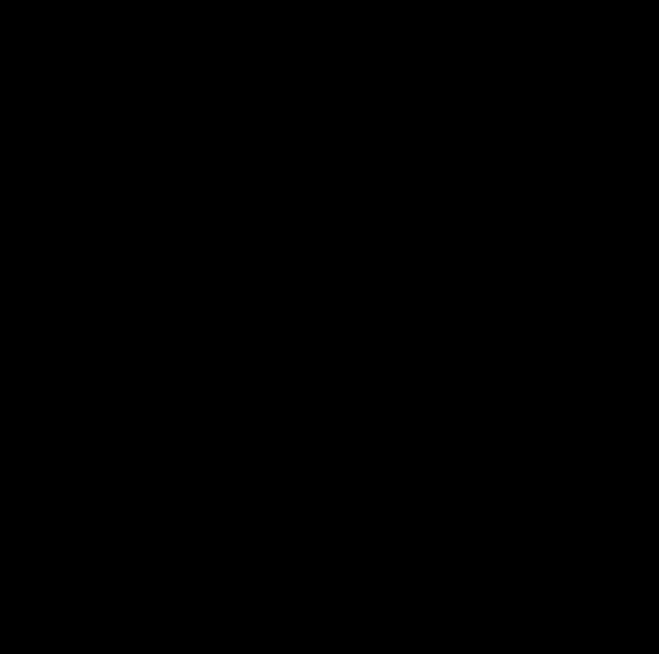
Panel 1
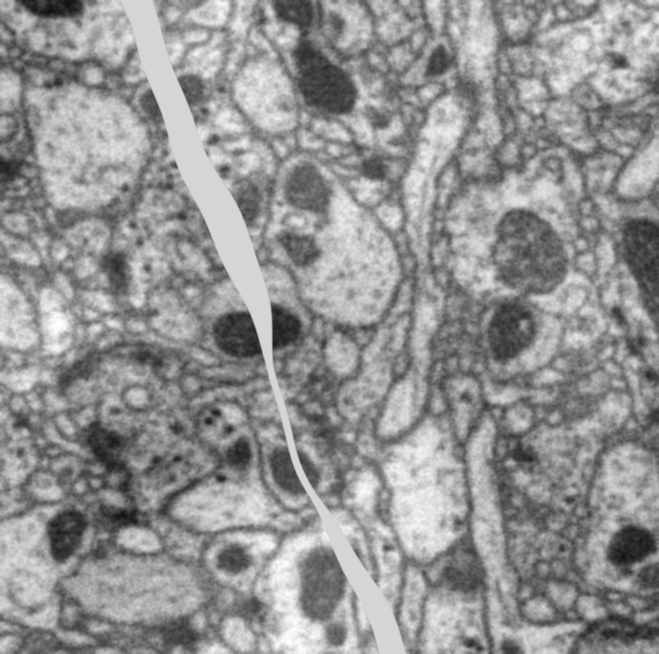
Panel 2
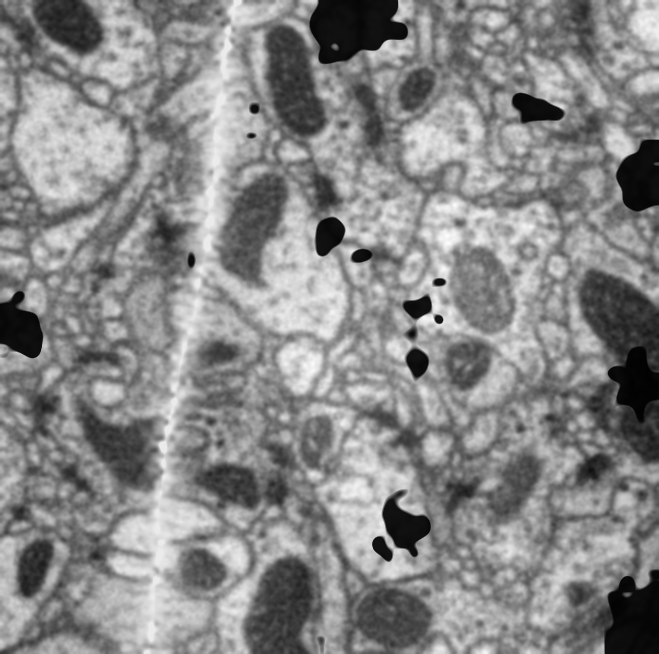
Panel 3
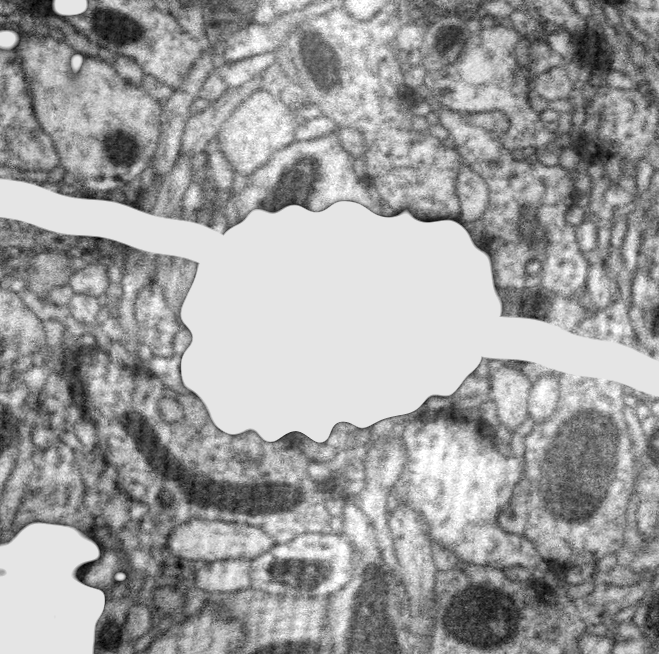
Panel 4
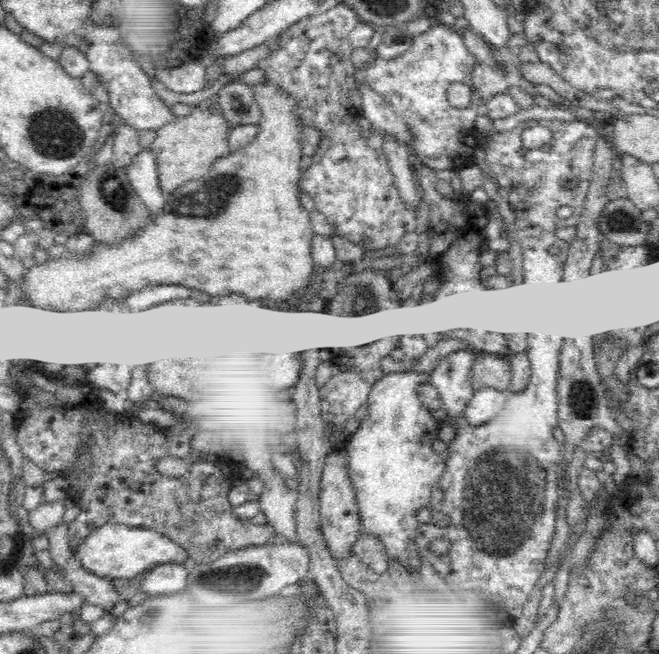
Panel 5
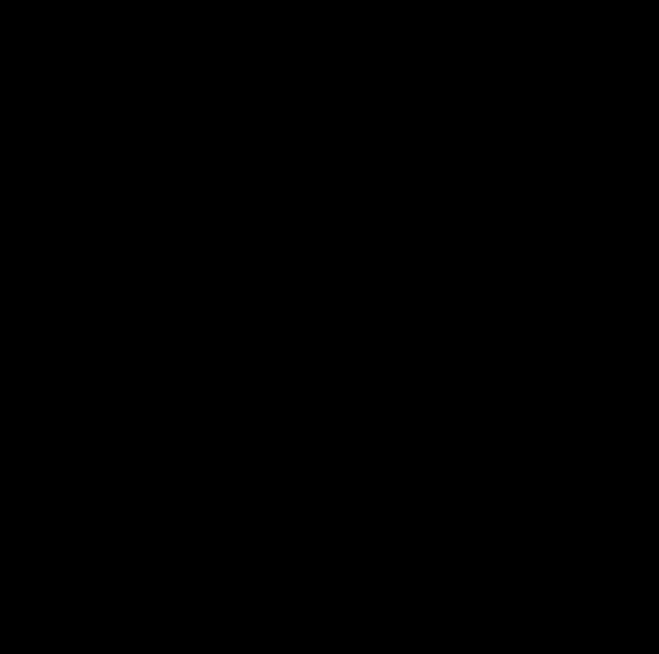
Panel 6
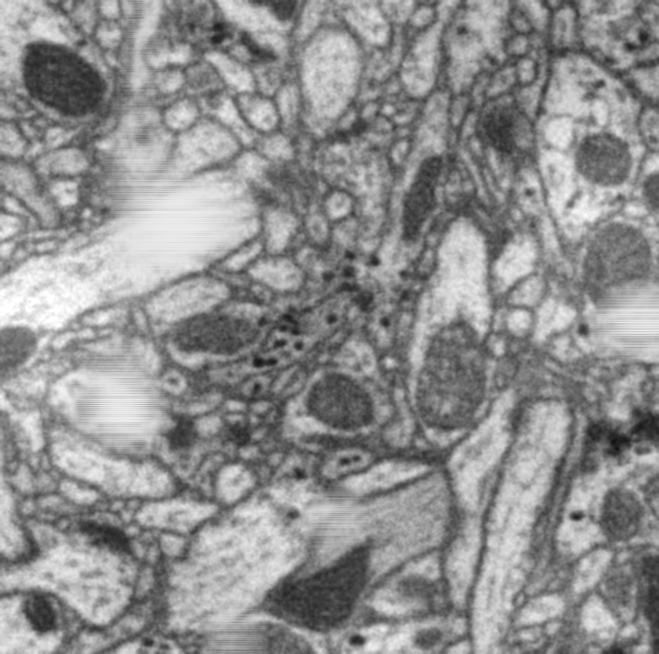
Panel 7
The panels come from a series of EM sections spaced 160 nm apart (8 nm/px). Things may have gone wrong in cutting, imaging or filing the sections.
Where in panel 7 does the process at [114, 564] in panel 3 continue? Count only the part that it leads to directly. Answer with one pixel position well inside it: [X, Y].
[233, 482]

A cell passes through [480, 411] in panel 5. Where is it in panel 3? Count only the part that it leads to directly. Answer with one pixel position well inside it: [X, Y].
[476, 441]

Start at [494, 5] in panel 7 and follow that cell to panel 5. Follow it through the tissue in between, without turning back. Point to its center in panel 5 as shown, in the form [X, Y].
[416, 86]

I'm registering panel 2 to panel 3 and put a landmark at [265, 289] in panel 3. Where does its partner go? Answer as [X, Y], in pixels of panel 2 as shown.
[303, 257]

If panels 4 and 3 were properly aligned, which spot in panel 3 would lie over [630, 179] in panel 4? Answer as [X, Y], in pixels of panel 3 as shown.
[579, 245]

